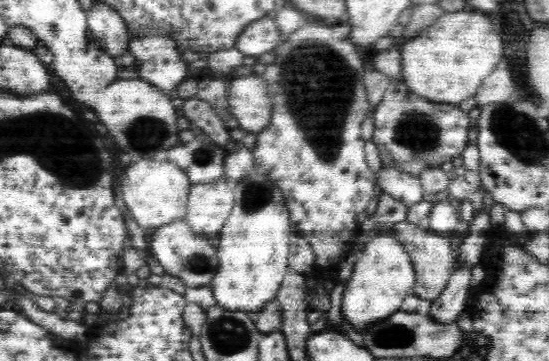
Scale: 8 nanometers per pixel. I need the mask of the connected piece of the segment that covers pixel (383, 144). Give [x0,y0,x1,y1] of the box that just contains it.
[372,78,470,176]

